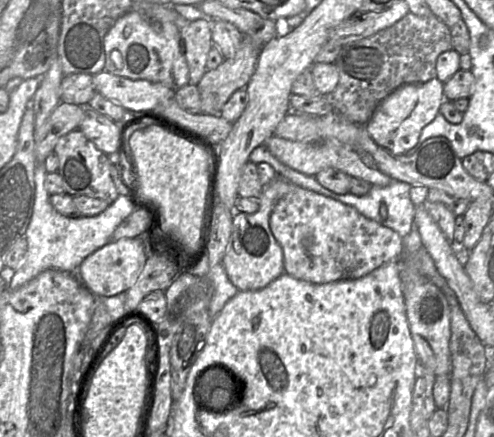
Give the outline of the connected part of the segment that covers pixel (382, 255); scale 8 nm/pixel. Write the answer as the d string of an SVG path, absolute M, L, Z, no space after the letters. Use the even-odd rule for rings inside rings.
M291 183L291 190L275 205L270 229L283 249L284 272L311 283L361 278L388 262L403 257L402 237L394 230L366 218L352 206Z

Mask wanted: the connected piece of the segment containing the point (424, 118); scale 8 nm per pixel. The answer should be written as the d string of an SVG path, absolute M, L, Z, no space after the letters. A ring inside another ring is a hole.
M436 77L425 83L402 85L378 105L366 124L368 134L392 154L405 155L416 146L423 128L440 113L440 106L445 100L443 86L444 82Z

